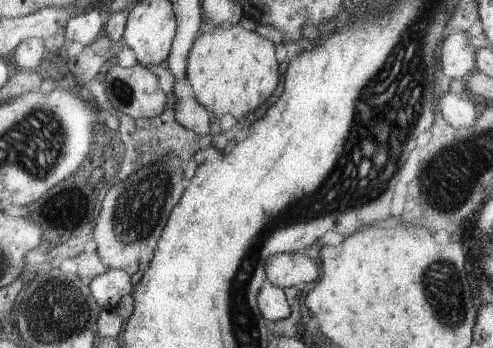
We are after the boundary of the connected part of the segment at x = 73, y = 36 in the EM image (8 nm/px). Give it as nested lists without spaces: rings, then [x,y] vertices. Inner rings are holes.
[[[97,5],[87,12],[83,11],[76,17],[71,17],[64,26],[64,38],[67,43],[79,42],[83,46],[93,42],[105,23],[106,13]]]

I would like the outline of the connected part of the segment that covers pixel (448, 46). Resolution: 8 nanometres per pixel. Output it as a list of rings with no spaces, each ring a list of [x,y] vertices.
[[[454,32],[441,44],[441,68],[443,74],[453,78],[465,78],[475,68],[476,50],[468,44],[467,32]]]

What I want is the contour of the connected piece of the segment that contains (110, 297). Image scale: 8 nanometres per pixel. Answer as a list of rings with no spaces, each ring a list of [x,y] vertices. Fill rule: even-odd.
[[[107,269],[92,278],[88,288],[102,309],[113,309],[123,294],[132,292],[130,274],[121,269]]]

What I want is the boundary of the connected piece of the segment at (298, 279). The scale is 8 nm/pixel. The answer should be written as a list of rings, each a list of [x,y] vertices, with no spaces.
[[[300,251],[276,253],[269,255],[264,264],[267,280],[277,288],[296,288],[313,282],[320,275],[320,266],[313,262],[313,256],[304,255]]]

